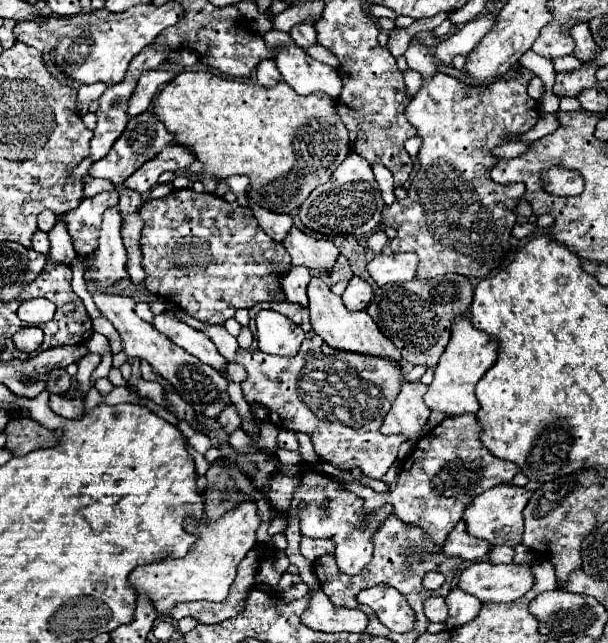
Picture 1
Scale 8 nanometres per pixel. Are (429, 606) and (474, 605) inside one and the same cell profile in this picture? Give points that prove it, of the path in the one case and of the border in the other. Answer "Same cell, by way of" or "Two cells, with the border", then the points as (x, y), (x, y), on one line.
Two cells, with the border (445, 598), (446, 605), (449, 609), (448, 618), (445, 622)

